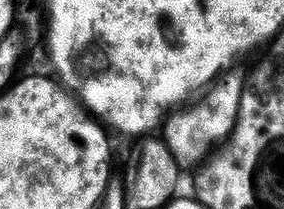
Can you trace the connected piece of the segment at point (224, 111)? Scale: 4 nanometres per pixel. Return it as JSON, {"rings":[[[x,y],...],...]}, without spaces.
{"rings":[[[236,71],[229,72],[227,75],[221,76],[203,94],[204,101],[198,102],[193,109],[181,108],[179,111],[173,112],[163,122],[162,140],[168,145],[169,151],[173,153],[181,170],[188,171],[192,168],[195,170],[204,165],[214,150],[223,145],[235,131],[245,84],[243,76],[240,78]]]}

